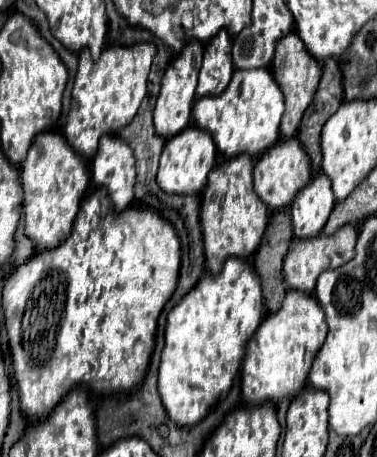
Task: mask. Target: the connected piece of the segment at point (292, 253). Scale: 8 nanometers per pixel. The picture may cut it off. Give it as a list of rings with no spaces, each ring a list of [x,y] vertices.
[[[344,225],[342,229],[338,229],[334,237],[318,235],[314,239],[294,239],[284,259],[284,279],[288,287],[296,291],[304,291],[304,293],[314,293],[320,273],[328,269],[338,269],[354,259],[356,239],[358,239],[358,229],[354,225]]]

